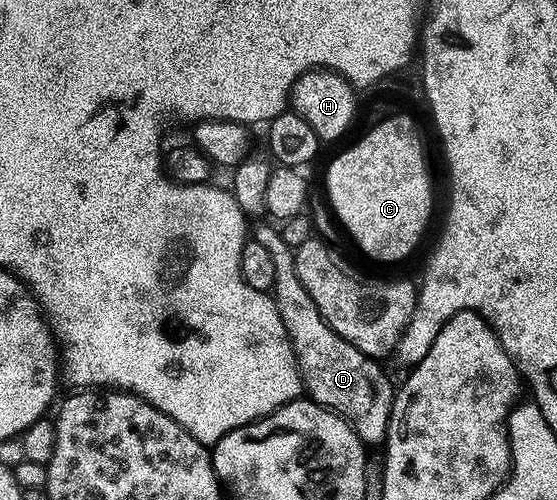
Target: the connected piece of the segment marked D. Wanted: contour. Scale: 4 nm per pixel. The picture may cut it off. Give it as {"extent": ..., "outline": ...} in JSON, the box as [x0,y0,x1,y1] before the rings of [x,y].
{"extent":[251,226,395,447],"outline":[[[273,226],[259,227],[254,234],[252,231],[251,238],[252,241],[263,244],[267,252],[271,252],[271,260],[275,263],[275,284],[271,297],[279,308],[283,328],[287,328],[289,343],[297,357],[304,393],[320,406],[326,406],[344,418],[366,447],[380,447],[389,433],[395,382],[393,386],[378,359],[365,355],[359,348],[355,348],[355,344],[343,340],[343,336],[339,336],[339,332],[335,332],[335,328],[327,324],[321,309],[317,307],[315,300],[311,300],[311,292],[303,288],[303,280],[297,271],[294,247],[289,246],[287,240],[283,240],[280,229]]]}

